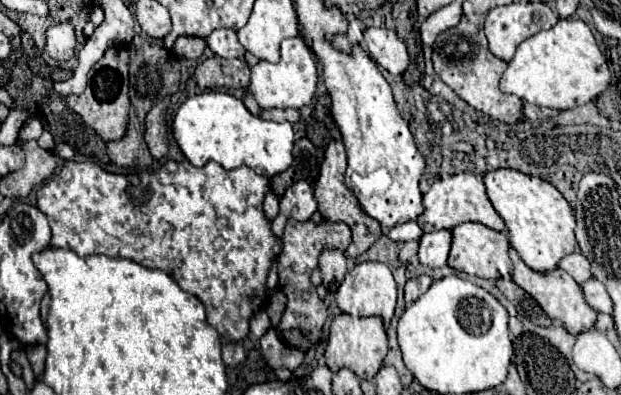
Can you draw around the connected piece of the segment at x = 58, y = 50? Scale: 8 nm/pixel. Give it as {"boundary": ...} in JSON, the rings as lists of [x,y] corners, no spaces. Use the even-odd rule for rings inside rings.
{"boundary":[[[59,23],[47,31],[47,53],[57,61],[69,61],[75,49],[75,33],[69,23]]]}

